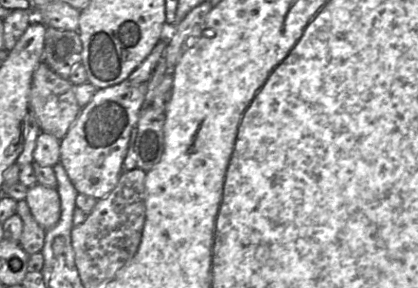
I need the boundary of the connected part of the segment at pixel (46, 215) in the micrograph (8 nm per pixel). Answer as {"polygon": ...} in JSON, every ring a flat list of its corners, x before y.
{"polygon":[[39,183,28,189,25,201,35,221,45,230,54,227,61,216,61,203,54,188]]}

